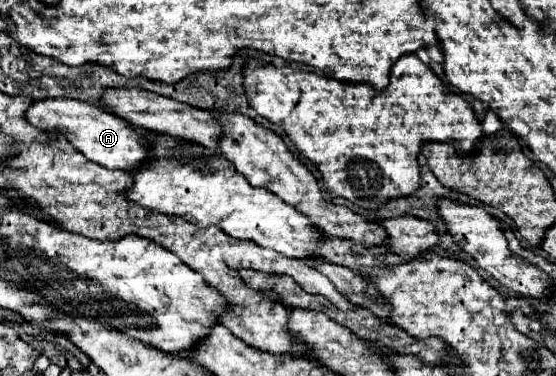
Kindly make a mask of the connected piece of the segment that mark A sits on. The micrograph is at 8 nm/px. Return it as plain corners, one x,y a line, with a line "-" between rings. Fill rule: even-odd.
47,97
41,101
33,101
25,113
25,119
43,131
65,135
67,141
77,151
81,151
89,161
101,163
103,167
109,167
109,169
131,171
149,157
139,133
133,127
129,127
123,119
115,117
113,113
105,111
99,105
65,99
65,97
59,97
59,99

